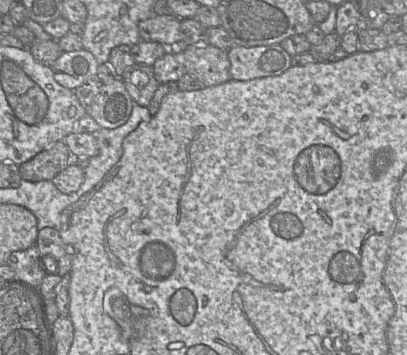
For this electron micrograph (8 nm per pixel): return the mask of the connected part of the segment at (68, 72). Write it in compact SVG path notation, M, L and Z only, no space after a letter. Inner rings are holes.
M82 48L78 51L62 52L51 68L60 85L74 90L88 78L95 76L98 67L99 63L94 55Z

